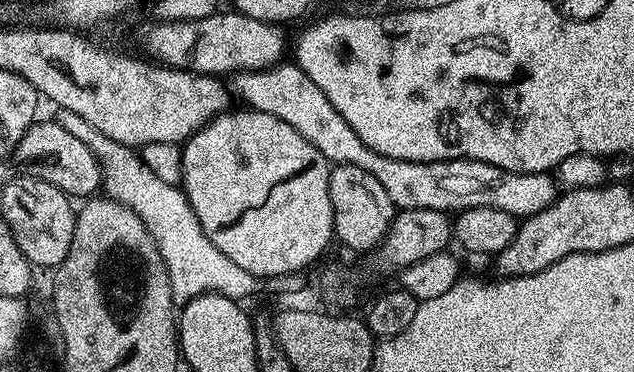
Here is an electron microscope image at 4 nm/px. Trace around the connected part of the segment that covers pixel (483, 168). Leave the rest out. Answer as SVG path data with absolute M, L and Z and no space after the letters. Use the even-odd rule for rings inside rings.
M281 62L279 64L276 64L273 68L263 68L262 70L258 70L257 72L237 72L235 75L231 77L232 84L231 87L234 89L236 87L236 92L238 95L241 96L242 99L245 100L247 107L251 109L253 112L265 112L266 114L274 114L274 118L282 118L282 122L286 122L286 126L294 126L294 130L298 130L298 134L302 134L302 138L306 138L306 142L310 142L313 144L314 147L318 151L322 153L322 155L327 158L333 165L338 164L353 164L354 166L358 166L362 170L366 170L370 174L374 174L374 178L378 178L378 182L382 182L383 188L386 190L386 194L390 194L390 202L394 205L396 205L397 209L402 208L417 208L418 210L438 210L439 212L446 212L449 214L459 214L461 212L465 212L466 210L470 210L471 208L493 208L494 210L506 210L506 214L510 214L511 216L515 216L517 218L523 218L525 216L533 216L534 214L538 214L538 210L546 210L546 206L550 206L553 204L556 200L556 197L558 195L558 189L556 189L556 180L555 175L549 174L547 172L511 172L510 170L502 170L498 166L494 166L490 162L478 162L477 160L435 160L434 162L410 162L409 160L395 160L394 158L386 158L382 154L378 154L374 150L370 150L370 146L366 146L362 142L362 138L358 138L358 134L354 134L354 130L350 130L350 126L348 123L346 123L346 118L342 118L342 114L338 114L338 110L334 110L334 106L330 106L330 98L326 98L326 94L322 94L322 90L318 90L318 86L314 86L314 82L310 82L310 78L307 76L307 74L300 68L296 67L295 63L292 62Z

